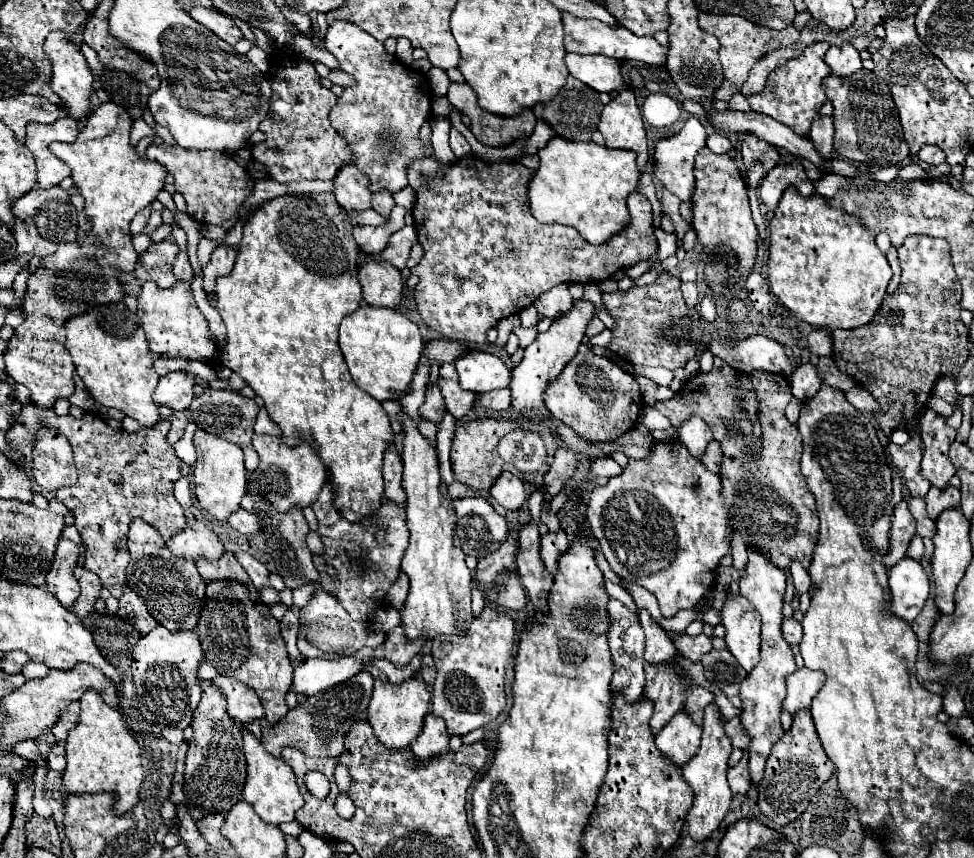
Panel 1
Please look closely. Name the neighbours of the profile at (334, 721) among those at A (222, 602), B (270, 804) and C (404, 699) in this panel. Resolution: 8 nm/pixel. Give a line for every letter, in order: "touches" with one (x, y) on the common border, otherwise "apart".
A: touches (280, 719)
B: touches (267, 750)
C: touches (369, 700)

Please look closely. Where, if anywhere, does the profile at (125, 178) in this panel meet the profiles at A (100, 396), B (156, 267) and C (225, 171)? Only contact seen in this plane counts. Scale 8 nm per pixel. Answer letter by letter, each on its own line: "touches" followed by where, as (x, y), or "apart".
A: touches (66, 333)
B: touches (126, 272)
C: touches (158, 162)

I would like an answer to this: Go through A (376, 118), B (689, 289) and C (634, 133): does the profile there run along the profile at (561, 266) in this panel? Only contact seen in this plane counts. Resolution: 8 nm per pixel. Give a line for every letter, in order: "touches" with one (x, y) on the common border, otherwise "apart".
A: touches (410, 165)
B: apart
C: apart

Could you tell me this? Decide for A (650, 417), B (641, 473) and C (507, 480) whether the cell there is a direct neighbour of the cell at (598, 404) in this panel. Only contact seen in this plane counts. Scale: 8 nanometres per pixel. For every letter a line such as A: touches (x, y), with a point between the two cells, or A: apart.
A: touches (639, 414)
B: apart
C: apart

